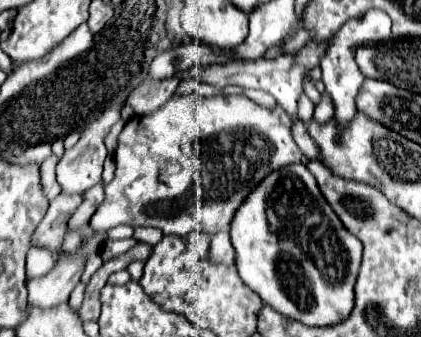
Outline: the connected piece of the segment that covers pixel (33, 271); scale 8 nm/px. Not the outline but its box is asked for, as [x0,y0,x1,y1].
[26,246,56,280]

